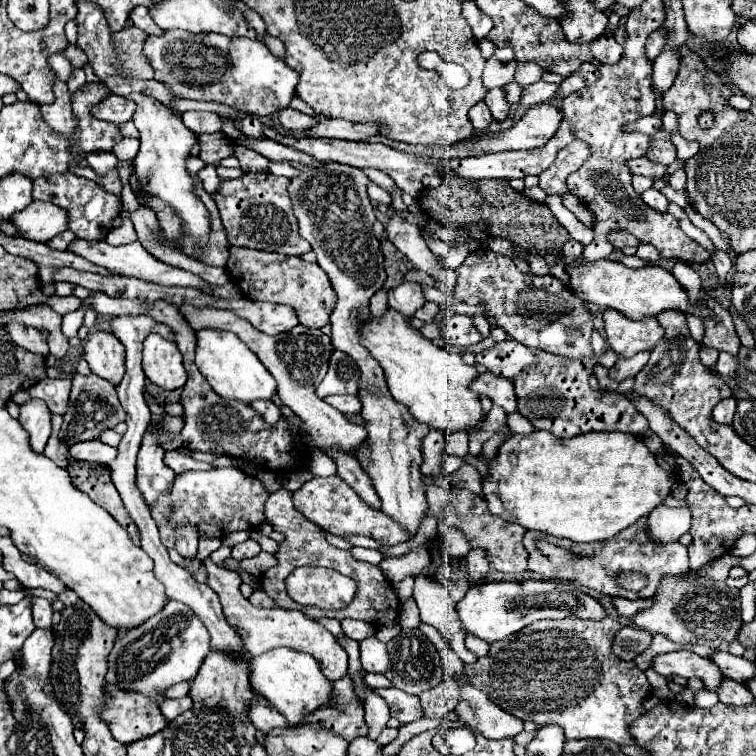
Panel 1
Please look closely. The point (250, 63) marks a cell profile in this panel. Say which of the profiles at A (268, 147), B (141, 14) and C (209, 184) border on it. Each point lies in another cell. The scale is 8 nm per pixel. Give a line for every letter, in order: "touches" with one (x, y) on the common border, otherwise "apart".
A: apart
B: touches (157, 35)
C: apart

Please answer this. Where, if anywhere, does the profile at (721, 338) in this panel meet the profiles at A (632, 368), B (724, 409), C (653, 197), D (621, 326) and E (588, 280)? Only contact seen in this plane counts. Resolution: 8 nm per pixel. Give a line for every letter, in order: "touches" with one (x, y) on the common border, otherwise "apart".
A: apart
B: apart
C: apart
D: apart
E: touches (708, 308)

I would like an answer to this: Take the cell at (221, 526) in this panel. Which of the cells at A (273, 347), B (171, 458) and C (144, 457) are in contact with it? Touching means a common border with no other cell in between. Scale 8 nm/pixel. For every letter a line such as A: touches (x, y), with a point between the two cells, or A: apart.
A: apart
B: touches (195, 469)
C: touches (165, 494)

